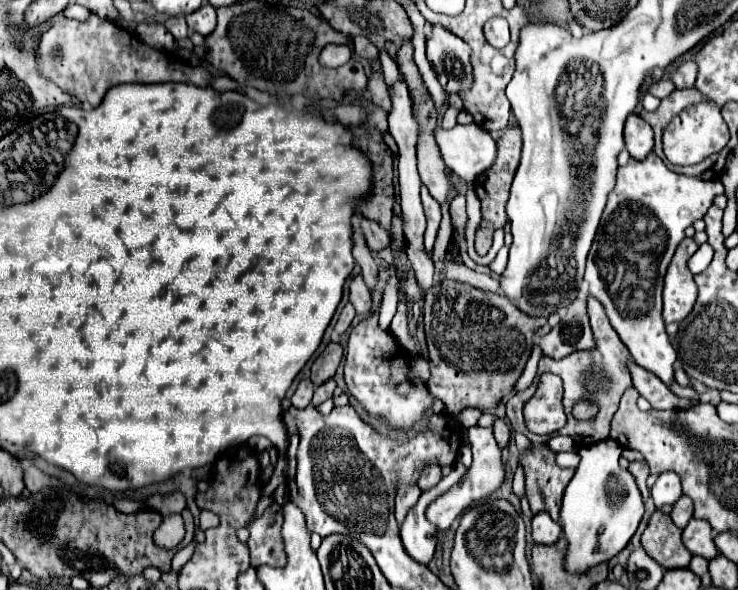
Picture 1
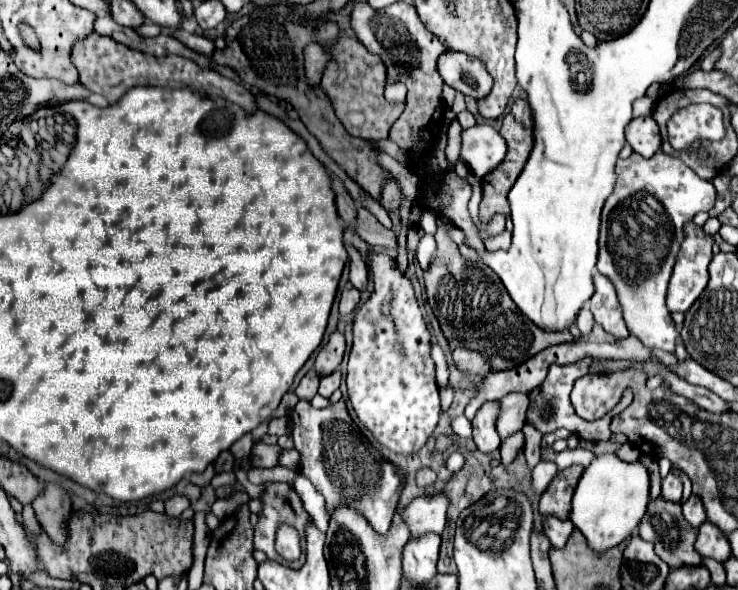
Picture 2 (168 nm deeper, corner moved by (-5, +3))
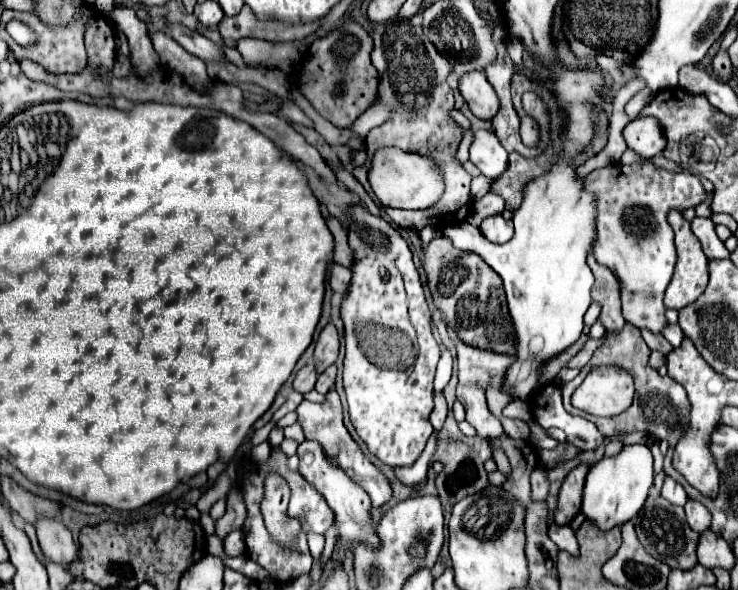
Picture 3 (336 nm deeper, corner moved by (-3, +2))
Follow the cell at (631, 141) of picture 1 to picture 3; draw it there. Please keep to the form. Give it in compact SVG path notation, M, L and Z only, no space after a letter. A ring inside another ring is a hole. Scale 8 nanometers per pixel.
M636 117L624 127L622 133L628 147L642 159L652 159L666 147L666 137L654 117Z

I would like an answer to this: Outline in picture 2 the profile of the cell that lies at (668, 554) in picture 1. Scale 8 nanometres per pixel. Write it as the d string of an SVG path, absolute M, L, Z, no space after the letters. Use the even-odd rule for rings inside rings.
M662 498L650 500L648 510L646 510L644 518L640 520L638 534L640 534L640 538L644 538L644 540L648 540L648 542L654 544L656 554L666 564L670 564L670 568L698 566L702 562L702 556L694 550L694 542L696 542L698 530L692 528L692 526L688 526L686 518L682 516L682 506L676 504L676 502L668 502L668 500L662 500Z

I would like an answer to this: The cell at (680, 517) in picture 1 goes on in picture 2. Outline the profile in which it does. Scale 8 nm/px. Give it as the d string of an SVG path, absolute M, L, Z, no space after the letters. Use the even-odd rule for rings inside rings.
M692 494L686 502L682 502L682 510L684 510L684 518L694 526L698 528L700 524L706 522L706 514L704 514L704 506L700 502L700 498L696 494Z

